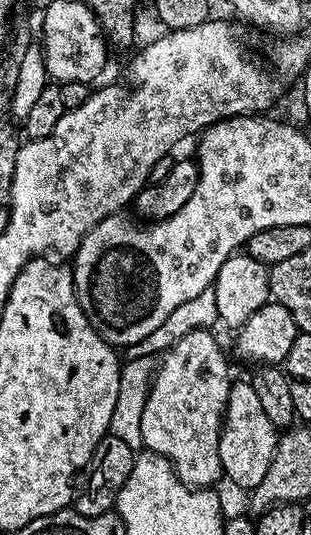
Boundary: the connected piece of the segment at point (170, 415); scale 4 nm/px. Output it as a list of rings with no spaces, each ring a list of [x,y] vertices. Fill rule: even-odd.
[[[212,330],[187,333],[166,351],[156,368],[149,396],[143,405],[141,432],[148,450],[171,461],[175,473],[188,487],[209,489],[222,482],[219,437],[231,378],[229,363]]]

